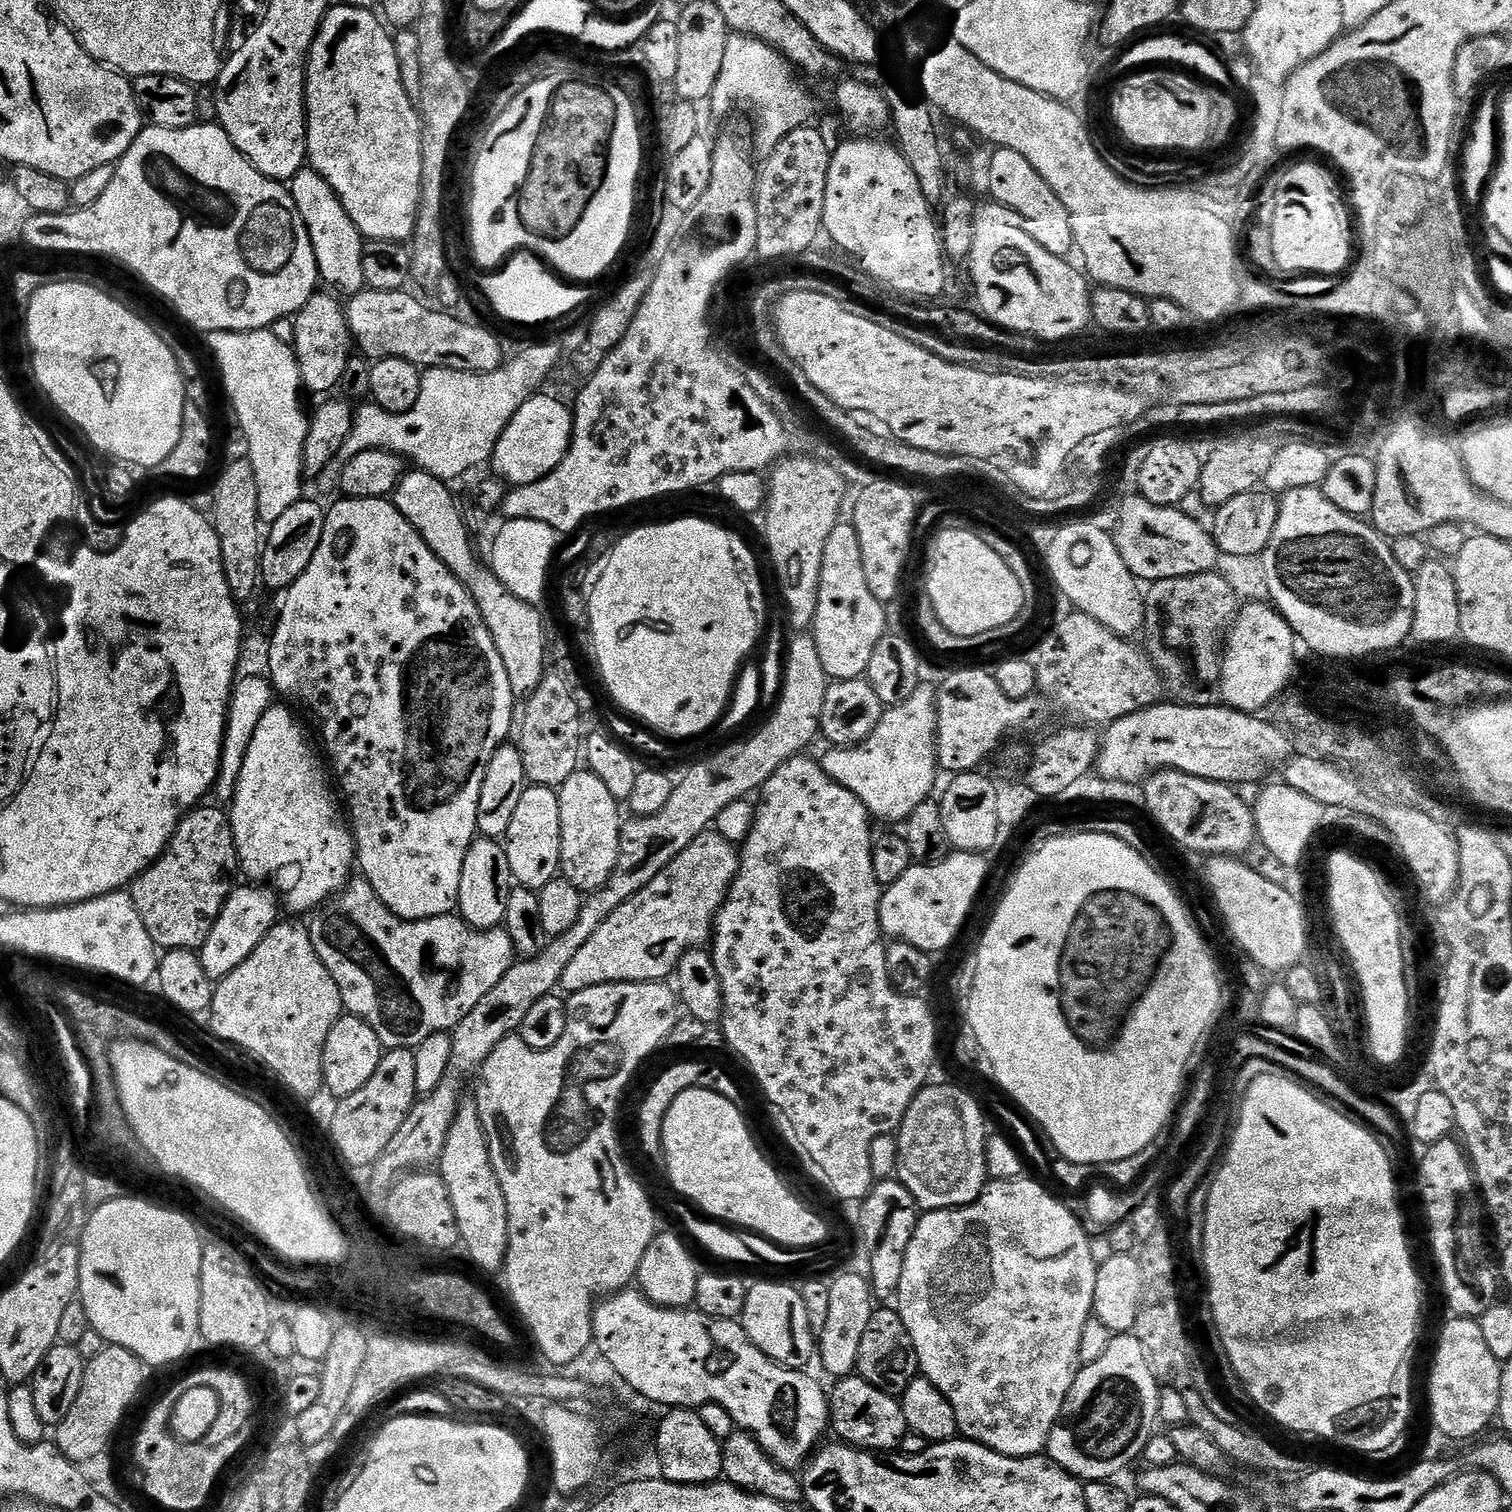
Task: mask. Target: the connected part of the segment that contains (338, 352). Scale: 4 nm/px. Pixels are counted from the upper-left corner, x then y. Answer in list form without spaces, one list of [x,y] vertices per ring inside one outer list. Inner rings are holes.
[[[317,294],[306,302],[302,311],[294,317],[296,338],[294,349],[297,362],[300,364],[301,382],[310,393],[328,392],[331,388],[339,389],[346,373],[348,360],[354,355],[352,332],[348,329],[348,318],[337,297]],[[333,296],[333,297],[332,297]]]

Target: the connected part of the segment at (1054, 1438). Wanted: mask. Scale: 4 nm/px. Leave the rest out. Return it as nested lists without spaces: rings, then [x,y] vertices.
[[[1116,1334],[1113,1335],[1110,1346],[1106,1346],[1106,1352],[1102,1354],[1102,1358],[1098,1358],[1096,1362],[1090,1362],[1083,1365],[1080,1373],[1074,1378],[1074,1386],[1070,1386],[1070,1394],[1066,1398],[1066,1402],[1060,1411],[1058,1422],[1054,1426],[1054,1430],[1048,1439],[1046,1455],[1048,1459],[1054,1461],[1059,1468],[1065,1468],[1070,1475],[1076,1477],[1081,1482],[1089,1480],[1106,1480],[1111,1481],[1116,1478],[1119,1472],[1124,1472],[1131,1466],[1135,1460],[1139,1461],[1143,1457],[1146,1450],[1146,1442],[1150,1442],[1150,1438],[1157,1435],[1158,1425],[1160,1424],[1160,1411],[1158,1410],[1158,1402],[1160,1401],[1160,1389],[1162,1385],[1156,1380],[1151,1372],[1150,1362],[1146,1350],[1142,1346],[1142,1342],[1134,1334]]]

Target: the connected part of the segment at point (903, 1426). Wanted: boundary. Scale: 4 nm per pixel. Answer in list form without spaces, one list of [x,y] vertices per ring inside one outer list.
[[[859,1374],[845,1376],[837,1379],[833,1388],[830,1388],[828,1397],[828,1411],[830,1413],[830,1428],[837,1432],[839,1439],[843,1443],[852,1445],[865,1452],[879,1452],[881,1454],[892,1454],[900,1447],[900,1443],[908,1435],[908,1423],[904,1417],[904,1411],[900,1405],[900,1400],[895,1396],[886,1394],[878,1390],[878,1386],[870,1386],[870,1382],[863,1380]]]

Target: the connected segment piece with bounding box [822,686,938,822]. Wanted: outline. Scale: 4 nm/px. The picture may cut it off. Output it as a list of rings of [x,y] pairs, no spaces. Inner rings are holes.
[[[927,686],[916,688],[914,694],[906,702],[891,705],[885,711],[880,725],[870,734],[864,744],[857,744],[854,748],[829,747],[828,753],[822,756],[822,763],[826,774],[834,782],[846,786],[850,794],[854,794],[868,807],[868,815],[880,820],[907,821],[913,810],[924,800],[933,795],[932,787],[936,784],[938,761],[936,759],[936,701],[937,693]]]

